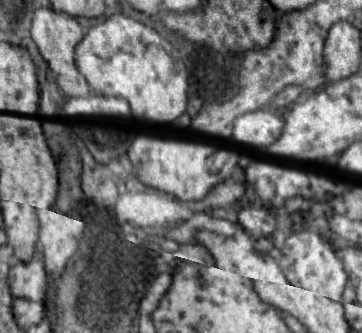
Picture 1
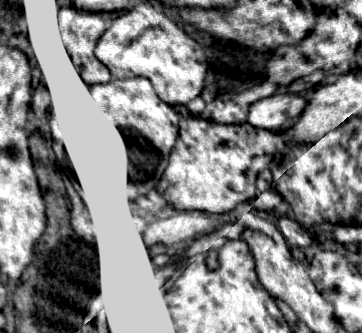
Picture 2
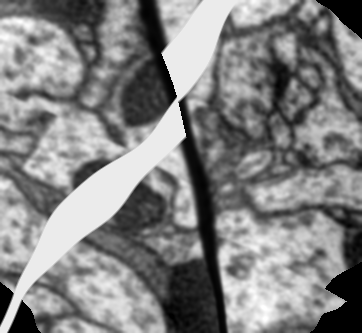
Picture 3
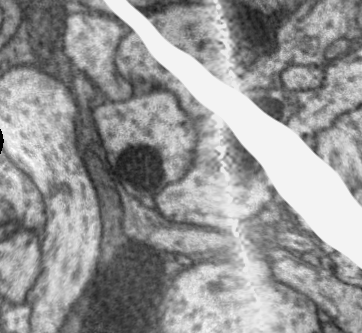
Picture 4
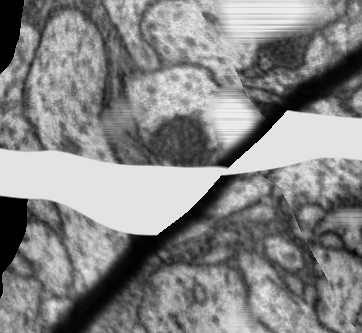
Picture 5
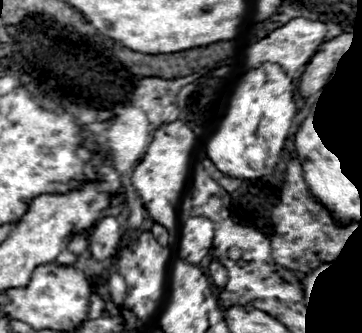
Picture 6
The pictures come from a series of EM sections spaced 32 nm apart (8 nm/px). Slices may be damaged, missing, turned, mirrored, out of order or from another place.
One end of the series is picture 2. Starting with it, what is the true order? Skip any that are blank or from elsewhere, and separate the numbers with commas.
2, 1, 6, 5, 4, 3

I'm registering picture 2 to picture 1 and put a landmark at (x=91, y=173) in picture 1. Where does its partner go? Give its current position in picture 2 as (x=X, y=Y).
(x=81, y=212)

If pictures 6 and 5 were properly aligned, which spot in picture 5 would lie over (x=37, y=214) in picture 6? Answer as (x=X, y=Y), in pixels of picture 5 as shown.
(x=266, y=317)

